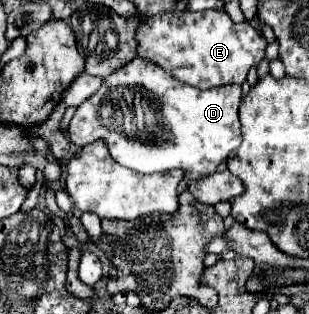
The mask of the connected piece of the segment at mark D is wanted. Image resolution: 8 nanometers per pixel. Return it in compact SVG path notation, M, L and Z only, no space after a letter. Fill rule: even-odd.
M135 57L131 63L109 75L101 89L77 107L77 113L69 123L69 139L79 147L103 139L119 165L139 173L159 173L179 167L185 173L185 181L201 179L215 173L217 165L241 145L241 123L237 113L239 103L241 85L201 91L197 87L189 87L187 83L177 83L161 67ZM127 95L133 95L133 99L153 99L155 105L161 107L165 129L157 135L157 141L141 141L125 135L123 127L127 115Z

